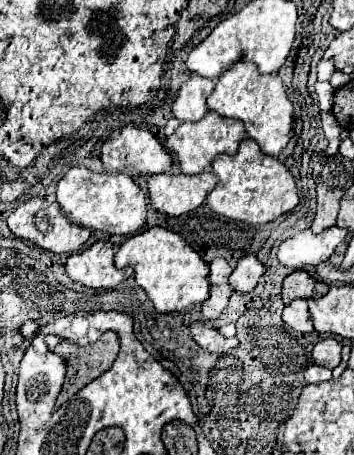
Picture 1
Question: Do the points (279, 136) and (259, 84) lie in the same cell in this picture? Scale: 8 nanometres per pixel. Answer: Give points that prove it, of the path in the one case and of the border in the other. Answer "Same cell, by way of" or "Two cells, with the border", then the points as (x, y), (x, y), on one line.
Same cell, by way of (259, 120)

